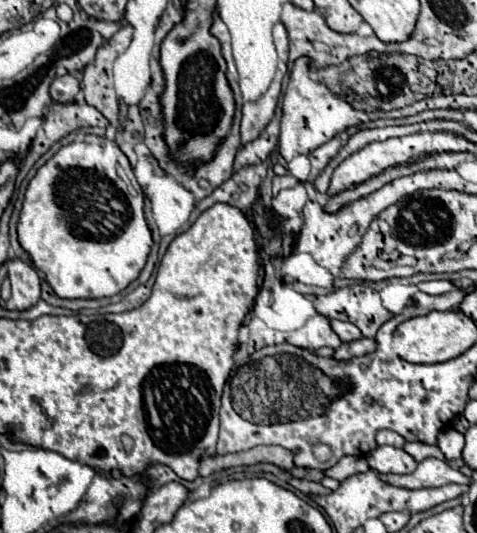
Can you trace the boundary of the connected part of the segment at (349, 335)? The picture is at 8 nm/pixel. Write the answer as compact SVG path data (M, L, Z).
M332 320L330 324L332 324L336 336L338 336L342 342L354 342L354 340L360 340L360 338L362 338L362 332L360 332L354 324L350 324L350 322Z

